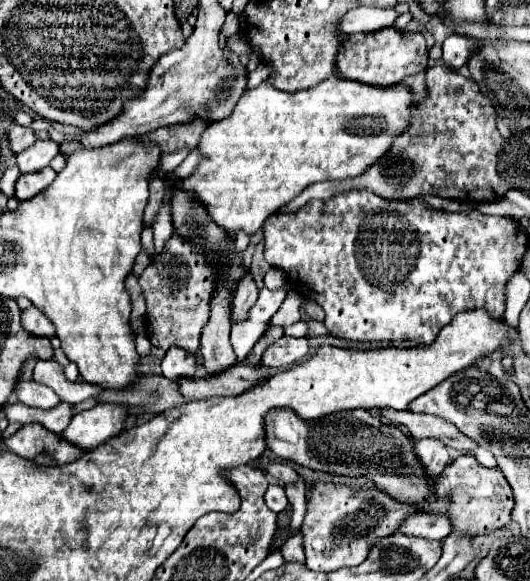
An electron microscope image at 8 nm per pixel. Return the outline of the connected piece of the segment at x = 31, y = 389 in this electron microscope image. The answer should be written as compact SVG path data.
M34 380L20 382L16 386L16 396L18 396L18 402L22 402L26 406L32 406L32 408L40 408L40 410L48 410L48 408L54 408L56 404L60 404L60 400L52 392L52 388L42 386Z

